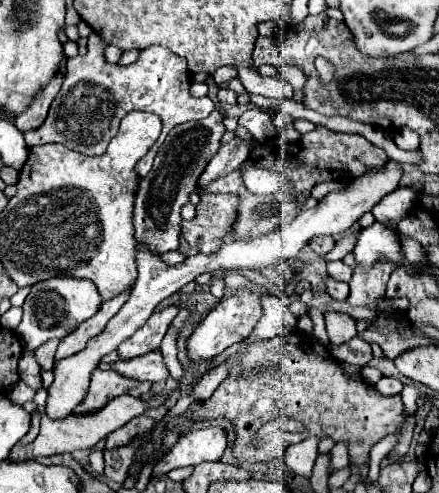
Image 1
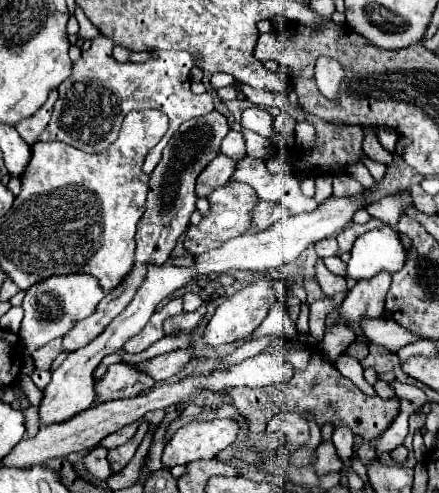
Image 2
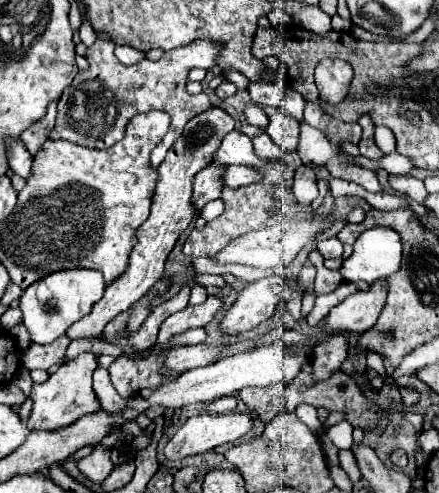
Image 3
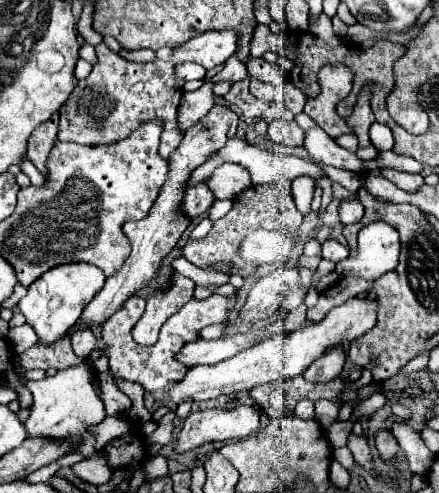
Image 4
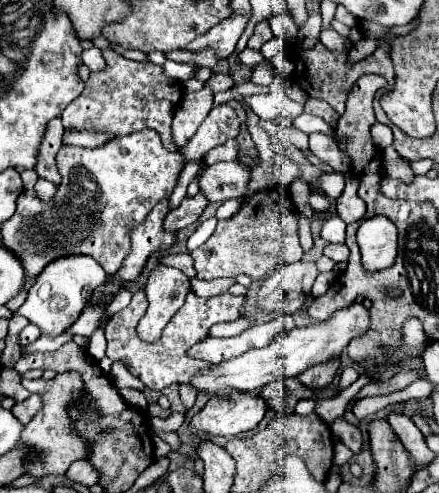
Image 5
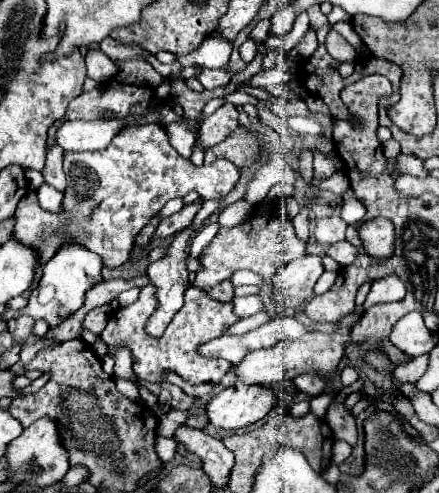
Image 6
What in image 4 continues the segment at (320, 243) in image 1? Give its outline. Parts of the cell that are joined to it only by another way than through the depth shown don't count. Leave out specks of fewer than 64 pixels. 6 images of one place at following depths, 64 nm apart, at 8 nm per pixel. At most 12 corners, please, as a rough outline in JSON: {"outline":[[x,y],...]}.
{"outline":[[328,238],[322,244],[322,258],[332,262],[348,258],[346,246]]}

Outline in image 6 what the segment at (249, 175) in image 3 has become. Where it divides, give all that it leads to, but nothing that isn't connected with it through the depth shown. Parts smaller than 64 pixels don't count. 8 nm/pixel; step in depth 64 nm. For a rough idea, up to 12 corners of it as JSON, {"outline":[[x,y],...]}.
{"outline":[[158,124],[64,152],[62,214],[26,194],[12,238],[38,264],[80,244],[122,266],[176,196],[230,194],[228,160],[194,168]]}

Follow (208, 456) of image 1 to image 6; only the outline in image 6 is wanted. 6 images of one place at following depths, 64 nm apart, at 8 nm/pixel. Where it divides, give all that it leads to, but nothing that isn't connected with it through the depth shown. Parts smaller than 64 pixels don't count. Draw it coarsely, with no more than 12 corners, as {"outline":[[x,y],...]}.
{"outline":[[236,384],[206,404],[214,428],[238,430],[262,420],[272,388]]}

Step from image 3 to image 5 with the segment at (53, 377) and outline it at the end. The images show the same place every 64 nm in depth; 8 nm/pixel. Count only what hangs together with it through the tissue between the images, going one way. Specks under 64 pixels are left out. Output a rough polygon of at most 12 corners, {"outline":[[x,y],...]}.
{"outline":[[80,372],[26,380],[40,412],[22,444],[42,452],[34,476],[64,474],[90,456],[70,408],[84,404]]}

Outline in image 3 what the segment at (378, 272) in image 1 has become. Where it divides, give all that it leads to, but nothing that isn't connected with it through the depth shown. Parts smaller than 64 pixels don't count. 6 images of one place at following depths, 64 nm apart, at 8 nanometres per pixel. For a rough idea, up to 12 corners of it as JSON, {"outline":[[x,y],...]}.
{"outline":[[380,278],[332,308],[332,332],[370,330],[388,284]]}

